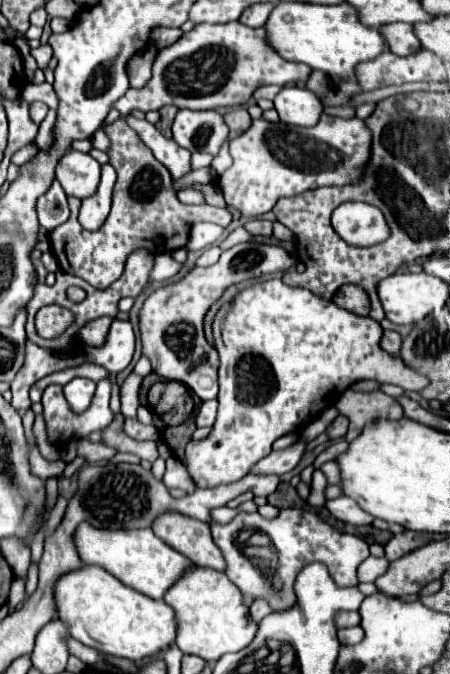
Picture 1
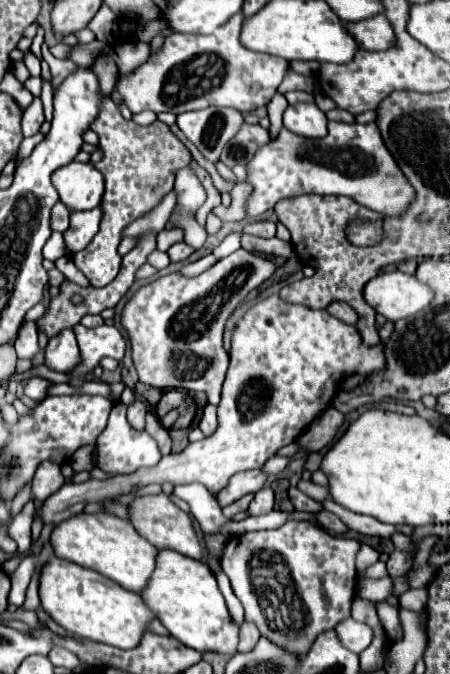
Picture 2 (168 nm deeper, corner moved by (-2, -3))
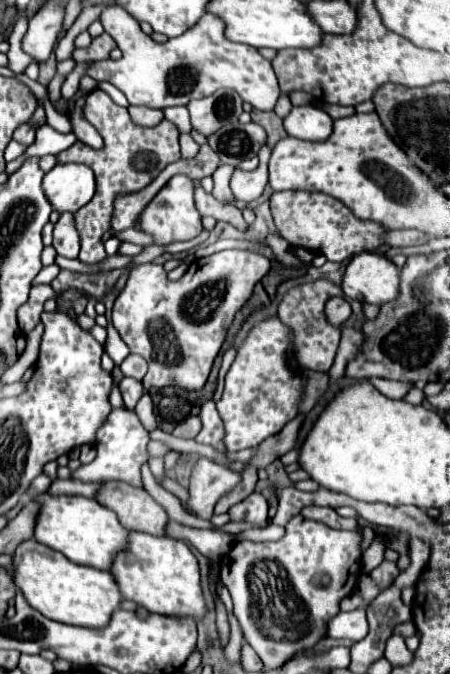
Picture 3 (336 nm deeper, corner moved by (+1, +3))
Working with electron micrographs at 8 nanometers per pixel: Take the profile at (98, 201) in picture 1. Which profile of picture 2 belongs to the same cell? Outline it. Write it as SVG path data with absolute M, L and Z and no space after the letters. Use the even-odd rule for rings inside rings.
M92 208L92 210L86 210L86 212L72 212L70 214L70 226L62 234L68 256L74 256L76 252L84 250L90 244L90 240L98 232L100 218L102 218L102 210L100 208Z

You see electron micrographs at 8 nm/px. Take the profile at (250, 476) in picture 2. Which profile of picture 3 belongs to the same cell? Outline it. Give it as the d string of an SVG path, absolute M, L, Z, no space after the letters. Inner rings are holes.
M199 458L193 466L191 484L189 484L189 502L187 506L199 516L209 520L213 508L227 492L231 492L241 482L241 476L229 468L223 468L207 458Z

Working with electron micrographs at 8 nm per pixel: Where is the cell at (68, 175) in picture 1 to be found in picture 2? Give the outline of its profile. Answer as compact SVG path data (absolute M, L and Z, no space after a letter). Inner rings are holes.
M70 162L52 174L52 184L72 212L96 208L104 194L104 178L92 164Z

